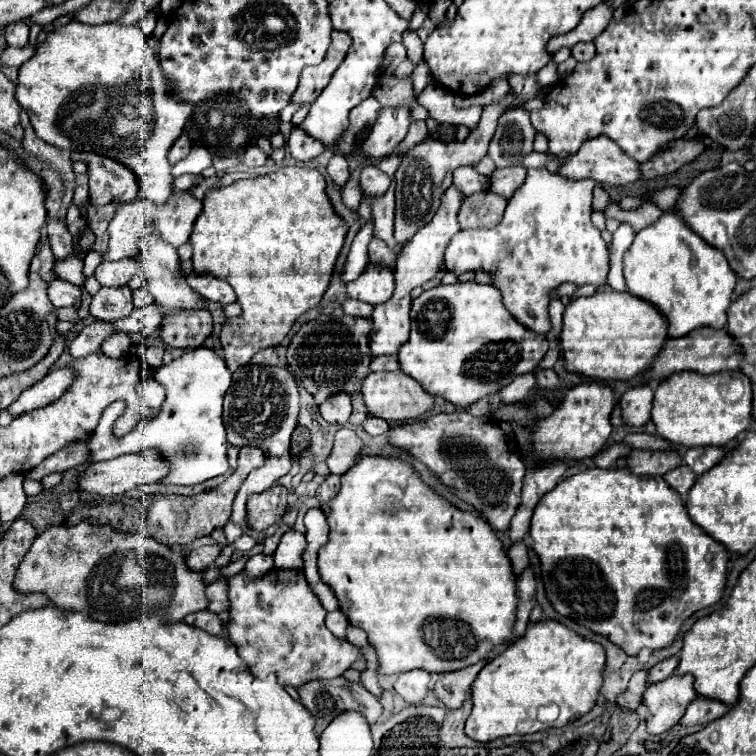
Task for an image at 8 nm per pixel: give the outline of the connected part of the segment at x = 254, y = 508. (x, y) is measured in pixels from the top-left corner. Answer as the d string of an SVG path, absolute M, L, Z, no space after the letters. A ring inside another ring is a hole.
M278 484L256 496L250 496L246 504L248 528L256 532L264 532L268 530L268 526L276 524L278 518L286 514L286 498L288 498L288 490Z

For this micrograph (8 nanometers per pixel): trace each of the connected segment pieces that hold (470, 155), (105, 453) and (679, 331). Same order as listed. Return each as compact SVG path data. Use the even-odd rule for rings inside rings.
M506 94L504 100L498 104L490 104L482 112L482 120L476 130L470 132L466 142L440 142L440 140L424 140L416 144L408 154L402 156L402 164L396 170L396 220L394 220L394 238L396 238L396 252L408 244L408 240L418 232L432 216L436 214L436 208L440 206L440 196L444 190L452 184L452 172L458 166L466 164L478 164L486 152L488 144L492 140L492 132L496 130L496 120L500 114L504 114L506 108L512 106L512 94Z
M204 346L188 350L180 358L174 358L170 364L160 366L156 372L156 382L166 388L166 400L160 412L140 420L124 438L114 438L112 424L122 414L122 402L112 402L102 412L96 430L86 442L90 450L88 462L158 450L172 464L172 470L164 476L164 480L160 480L160 484L166 486L196 486L228 472L228 440L222 422L222 402L226 390L230 388L232 372L228 370L224 358Z
M664 212L652 226L636 234L632 246L624 256L624 280L630 294L648 300L658 308L662 316L666 316L668 338L680 338L704 326L722 330L726 326L726 308L730 306L730 296L736 286L736 276L732 276L724 254L718 248L708 248L708 244L704 244L700 236L692 234L690 228L674 212Z

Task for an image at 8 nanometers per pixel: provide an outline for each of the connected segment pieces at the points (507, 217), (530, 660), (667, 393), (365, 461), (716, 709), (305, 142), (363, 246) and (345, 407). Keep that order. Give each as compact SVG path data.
M544 168L528 170L526 182L516 194L508 200L508 208L504 212L502 224L488 230L460 230L444 250L444 264L448 272L464 274L464 272L488 272L492 274L492 286L496 286L502 294L502 302L506 310L526 328L536 334L550 332L550 292L552 288L572 282L578 286L594 284L604 286L608 274L608 246L600 236L600 230L590 222L592 214L592 190L596 182L586 180L570 180L560 174L550 174Z
M556 620L528 624L522 638L490 660L472 682L472 712L466 736L492 742L510 734L534 734L562 727L588 714L602 686L606 654L596 642L584 640Z
M696 372L672 374L654 392L652 422L660 438L680 448L724 446L752 422L750 380L742 372L720 372L716 376L696 376Z
M384 456L360 458L348 472L342 474L338 494L330 502L322 504L320 508L326 514L326 520L330 526L328 542L318 550L320 578L336 594L340 610L348 616L348 622L356 628L362 628L368 634L368 642L378 654L378 674L400 674L400 672L408 672L416 668L426 670L426 672L436 672L436 674L460 670L468 664L476 664L488 652L504 646L506 640L512 636L512 626L514 626L516 606L518 606L516 578L512 572L512 564L506 552L502 550L500 540L496 538L490 524L486 524L482 518L454 508L450 502L446 502L442 496L430 490L430 486L426 486L418 478L418 474L412 470L410 462L400 460L400 458L384 458Z
M696 696L690 706L686 708L686 714L680 718L682 726L694 726L694 724L708 724L728 712L728 706L716 700L706 700L702 696Z
M298 126L292 130L288 138L288 148L290 148L292 158L298 162L308 162L324 152L324 144L320 144L320 140L308 136L306 132L300 132Z
M372 222L364 224L364 228L360 228L360 232L356 234L356 238L350 246L342 276L340 276L342 282L348 284L364 272L364 268L368 264L368 244L370 244L370 240L372 240Z
M342 392L340 396L328 398L328 400L320 406L322 418L324 418L326 422L330 422L330 424L346 424L350 412L352 412L350 396L344 394L344 392Z

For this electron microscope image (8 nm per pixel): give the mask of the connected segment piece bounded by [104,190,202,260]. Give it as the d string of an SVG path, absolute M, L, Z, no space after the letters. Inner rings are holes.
M190 190L188 192L178 192L178 194L172 194L166 204L144 204L144 198L140 198L138 202L132 202L132 204L124 204L114 220L110 222L108 226L108 234L110 234L110 246L108 246L108 252L104 254L104 260L122 260L122 258L140 258L142 250L144 250L144 242L150 234L158 234L164 242L172 244L174 248L180 248L182 244L188 242L190 234L192 234L192 226L194 226L194 220L198 218L202 210L202 202L192 198Z

